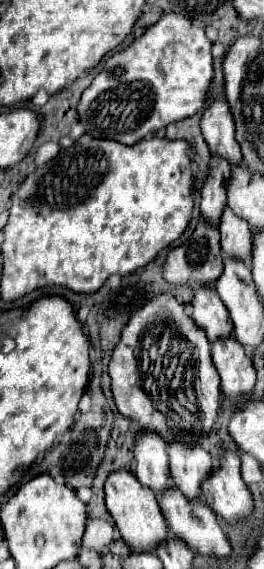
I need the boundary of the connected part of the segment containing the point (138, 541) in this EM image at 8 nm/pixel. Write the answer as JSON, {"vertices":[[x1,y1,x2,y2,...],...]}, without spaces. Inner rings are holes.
{"vertices":[[130,471,110,473,104,485,104,493,106,493,106,507,114,517,114,523,124,543,130,547,132,553,154,553,166,541,168,527,162,517,156,495,152,495,152,491,146,491,146,487,140,487,140,481]]}

